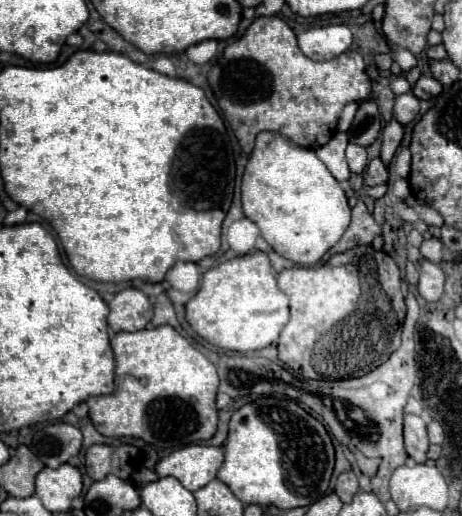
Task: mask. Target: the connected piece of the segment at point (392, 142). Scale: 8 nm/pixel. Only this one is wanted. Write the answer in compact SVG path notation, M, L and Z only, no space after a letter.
M393 118L391 122L387 122L387 126L383 128L383 144L381 144L381 160L385 164L391 162L397 146L403 140L403 126Z

